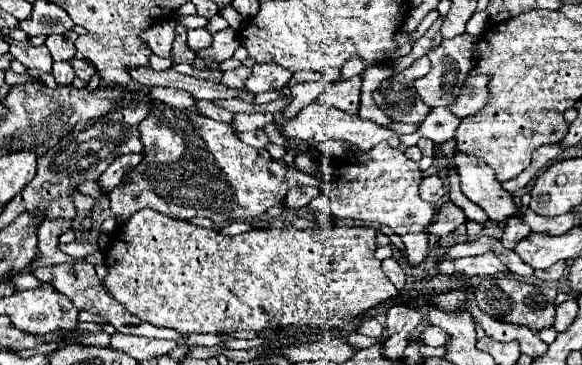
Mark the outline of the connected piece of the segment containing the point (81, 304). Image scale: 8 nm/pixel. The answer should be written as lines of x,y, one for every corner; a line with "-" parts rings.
73,261
73,263
63,263
63,265
55,265
51,269
39,269
37,273
37,279
41,281
53,281
53,285
57,285
57,289
65,295
69,295
69,299
73,301
73,305
79,309
79,311
91,311
99,317
105,317
109,325
113,325
119,333
125,333
125,335
141,335
141,337
149,337
149,339
169,339
169,341
181,341
183,335
177,333
175,329
167,329
167,327
155,327
155,325
149,325
149,323
143,323
143,321
137,321
137,317
133,317
123,305
117,305
117,301
113,301
105,289
103,289
103,283
101,279
97,277
95,273
95,267
91,263
85,263
85,261

